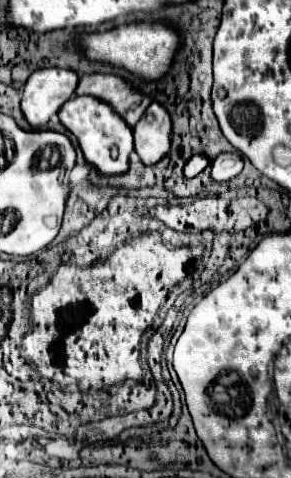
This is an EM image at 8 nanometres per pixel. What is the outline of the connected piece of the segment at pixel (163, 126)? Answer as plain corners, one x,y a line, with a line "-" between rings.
152,102
140,122
134,126
134,148
140,156
140,162
152,166
160,162
170,150
170,116
168,112

